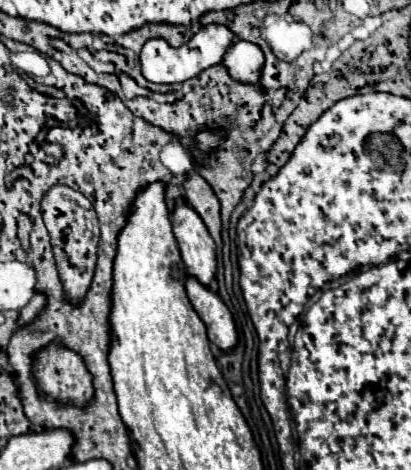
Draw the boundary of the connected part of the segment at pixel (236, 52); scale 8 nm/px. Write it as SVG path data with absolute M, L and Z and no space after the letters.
M237 40L231 50L223 56L223 66L229 76L241 84L257 84L261 78L265 56L261 48L253 42Z

